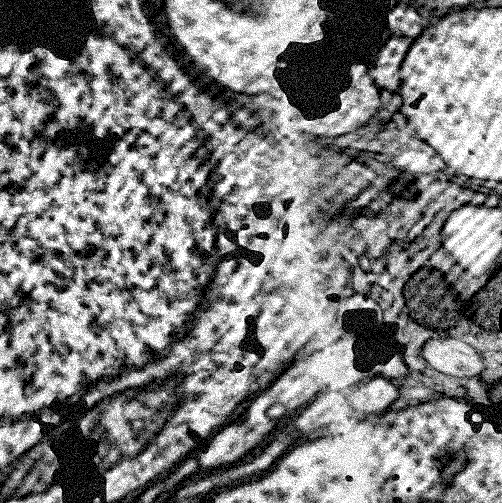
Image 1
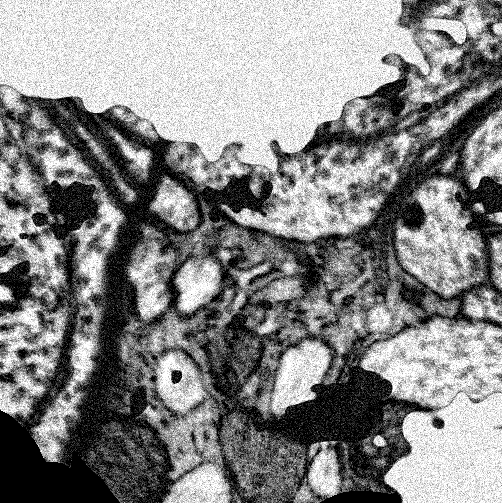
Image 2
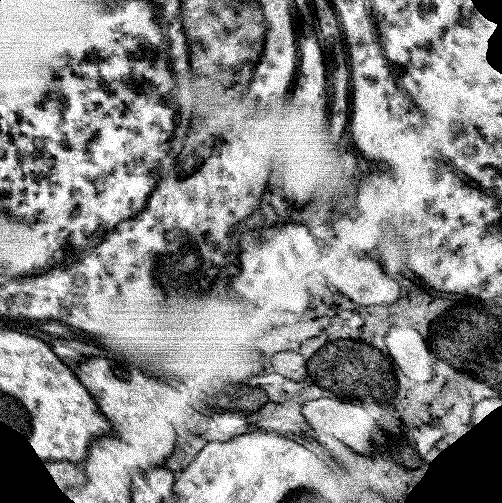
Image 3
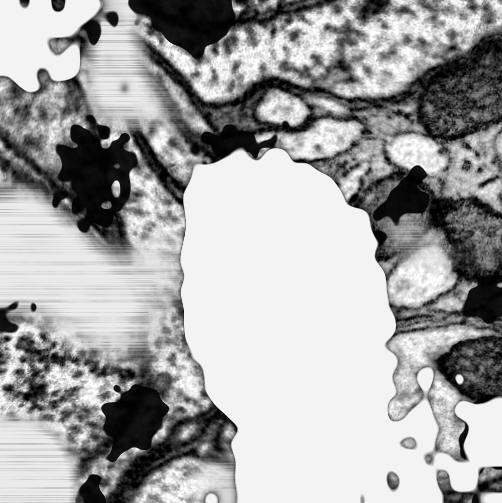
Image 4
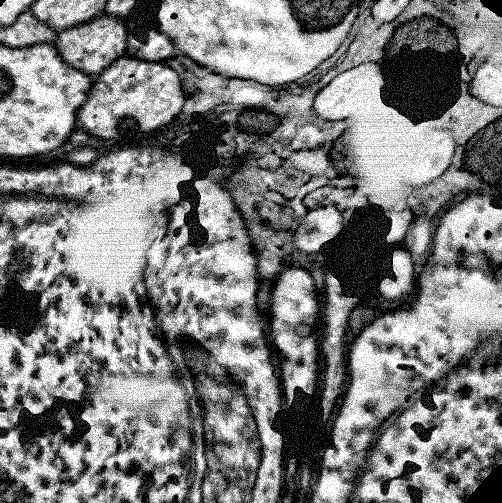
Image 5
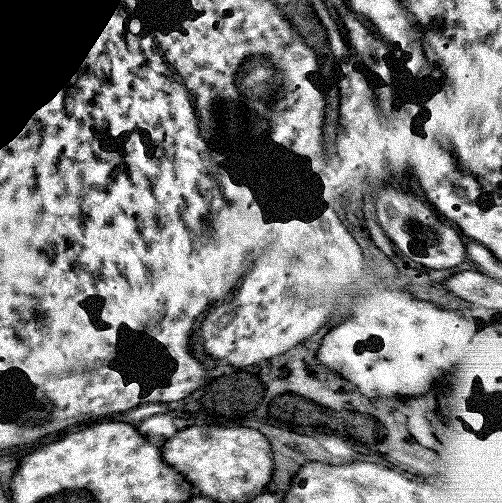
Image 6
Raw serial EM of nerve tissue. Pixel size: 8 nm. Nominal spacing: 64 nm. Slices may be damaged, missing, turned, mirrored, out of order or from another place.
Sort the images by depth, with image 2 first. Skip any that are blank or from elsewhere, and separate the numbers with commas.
2, 1, 5, 4, 3, 6

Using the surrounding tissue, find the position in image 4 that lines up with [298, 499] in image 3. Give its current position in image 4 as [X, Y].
[464, 357]

